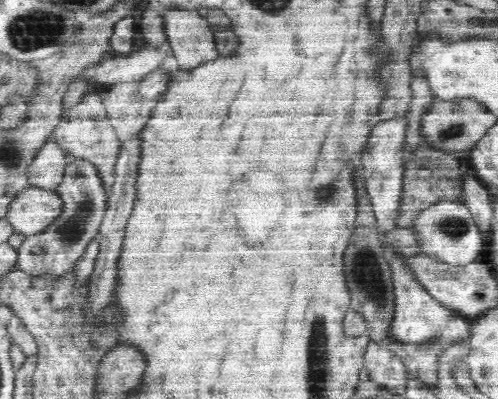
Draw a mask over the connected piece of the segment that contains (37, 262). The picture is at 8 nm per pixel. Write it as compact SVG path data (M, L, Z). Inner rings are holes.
M76 158L67 164L62 184L57 193L64 201L62 214L53 220L44 232L28 235L19 248L18 269L32 274L42 272L62 273L73 270L84 255L88 244L99 235L99 229L106 210L107 192L102 187L96 167L84 159Z

